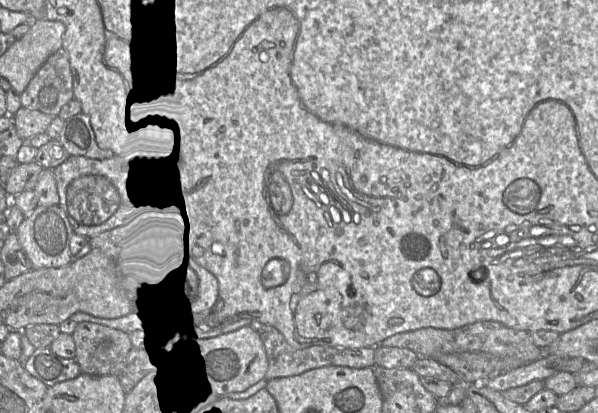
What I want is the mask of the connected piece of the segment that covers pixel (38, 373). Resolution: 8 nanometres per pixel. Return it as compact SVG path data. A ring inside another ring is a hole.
M50 347L35 349L23 366L30 375L47 387L75 379L82 373L75 359L63 358Z

